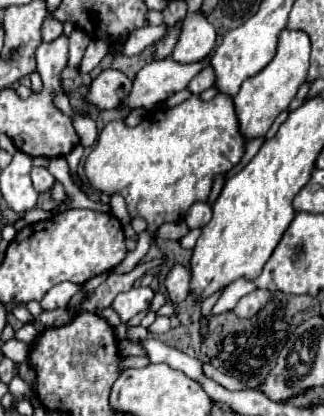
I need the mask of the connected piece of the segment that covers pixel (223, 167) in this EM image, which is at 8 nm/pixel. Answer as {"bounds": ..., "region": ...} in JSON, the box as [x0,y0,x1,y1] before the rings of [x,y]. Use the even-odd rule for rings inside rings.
{"bounds":[84,95,246,273],"region":[[[216,95],[212,101],[200,101],[198,97],[190,97],[184,103],[180,103],[174,109],[156,109],[150,115],[146,115],[136,127],[128,127],[122,119],[110,121],[98,135],[96,147],[84,161],[84,175],[90,181],[90,185],[106,195],[120,193],[126,201],[126,209],[130,219],[136,219],[138,215],[146,219],[148,231],[140,233],[138,245],[132,253],[126,255],[126,259],[114,267],[116,273],[128,273],[132,271],[140,259],[148,253],[152,235],[156,229],[170,221],[182,221],[186,211],[196,201],[206,201],[214,175],[230,171],[244,155],[246,139],[238,131],[238,119],[234,113],[232,99],[226,95]]]}

